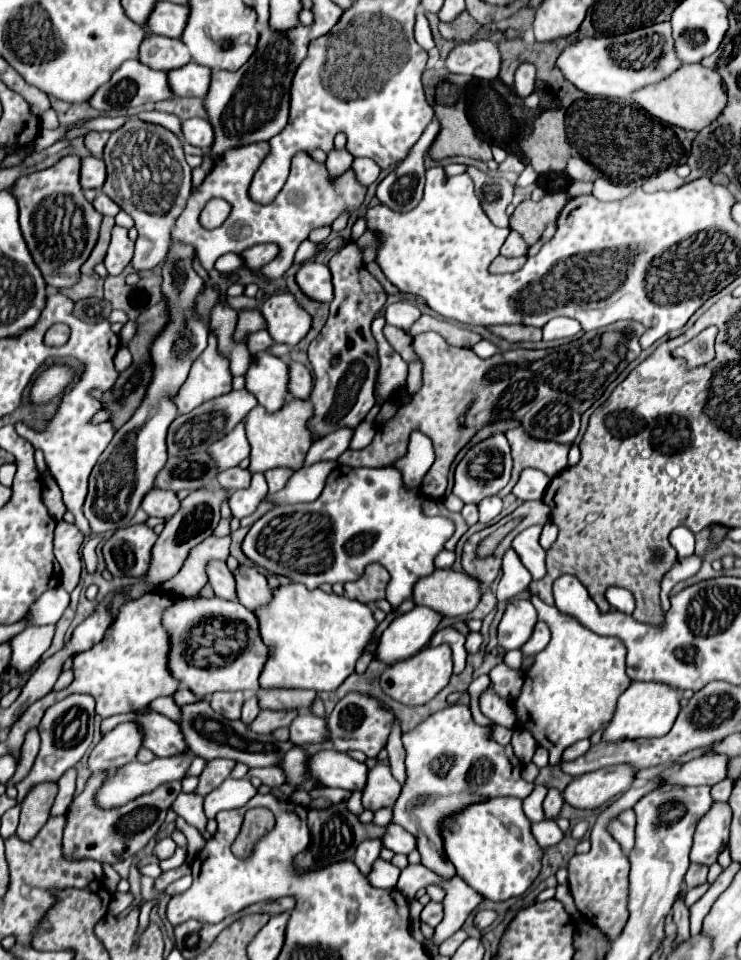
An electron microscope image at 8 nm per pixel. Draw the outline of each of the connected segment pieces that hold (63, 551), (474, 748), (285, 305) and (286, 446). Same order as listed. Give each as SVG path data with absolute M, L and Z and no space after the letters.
M58 522L54 532L54 556L62 568L62 586L66 592L72 592L80 580L80 546L84 536L76 530L74 524Z
M454 704L432 714L418 728L402 734L402 742L406 748L406 782L398 802L394 804L394 814L390 822L402 824L402 828L418 838L418 852L422 854L422 864L426 868L436 870L436 874L444 878L450 878L452 874L456 874L456 868L452 866L452 862L448 862L444 854L444 838L440 836L442 824L460 810L468 808L468 804L478 804L480 798L490 800L500 796L512 796L522 800L532 792L534 784L522 780L522 762L514 756L512 746L500 746L492 742L488 738L488 728L478 726L472 720L470 708L464 704Z
M280 292L266 298L260 310L268 322L268 332L274 342L296 346L312 328L312 316L290 292Z
M288 400L282 410L276 414L268 414L262 406L256 406L252 414L246 416L246 436L252 446L250 452L250 472L266 472L270 468L290 468L300 470L304 466L306 452L316 442L316 436L308 428L308 420L312 418L312 402L310 400Z

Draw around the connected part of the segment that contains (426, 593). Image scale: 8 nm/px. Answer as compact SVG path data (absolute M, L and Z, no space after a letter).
M434 570L416 582L412 602L428 606L444 618L464 618L480 600L482 586L464 572Z

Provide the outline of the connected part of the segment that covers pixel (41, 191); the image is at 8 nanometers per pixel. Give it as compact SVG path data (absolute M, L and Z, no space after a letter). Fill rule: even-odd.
M64 156L54 166L22 176L14 186L12 192L18 198L20 206L20 228L24 234L24 240L28 244L28 250L40 268L46 286L50 288L70 288L80 280L80 266L88 260L92 248L98 240L98 230L102 224L102 214L94 210L94 206L84 198L82 186L78 182L80 172L80 158L78 156ZM70 196L76 204L76 208L82 212L82 220L72 226L72 230L62 230L58 222L44 222L44 202L50 198Z

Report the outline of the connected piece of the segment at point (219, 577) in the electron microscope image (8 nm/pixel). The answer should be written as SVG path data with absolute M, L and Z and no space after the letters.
M210 562L208 564L208 582L210 582L216 596L230 600L230 602L238 600L234 574L228 570L228 566L224 562Z

